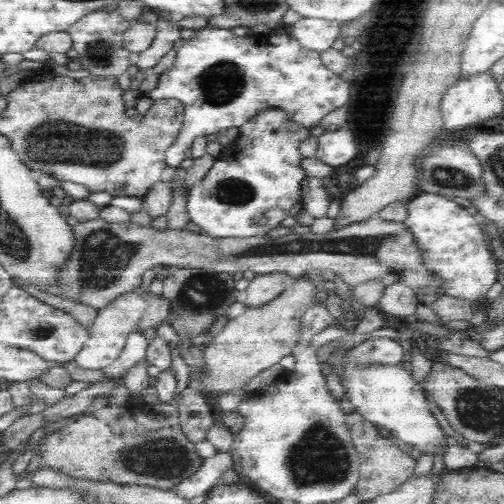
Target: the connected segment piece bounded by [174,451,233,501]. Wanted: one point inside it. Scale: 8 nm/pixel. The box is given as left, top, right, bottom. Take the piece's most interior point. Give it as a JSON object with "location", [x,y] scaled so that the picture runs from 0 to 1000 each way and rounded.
{"location":[413,944]}

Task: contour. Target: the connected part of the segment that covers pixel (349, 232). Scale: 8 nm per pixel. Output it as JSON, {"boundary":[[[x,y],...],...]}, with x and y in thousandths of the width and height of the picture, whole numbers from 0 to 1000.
{"boundary":[[[746,425],[730,437],[687,446],[687,452],[659,454],[637,466],[615,458],[601,466],[575,462],[552,472],[524,466],[427,474],[361,454],[313,460],[298,448],[274,448],[264,440],[258,440],[258,448],[234,448],[198,433],[147,446],[143,458],[149,480],[141,508],[115,536],[115,556],[93,565],[91,575],[192,615],[216,607],[226,593],[258,577],[270,577],[278,567],[278,548],[290,536],[302,536],[306,524],[327,532],[347,528],[353,534],[399,534],[458,546],[490,536],[510,546],[567,540],[583,554],[615,534],[659,536],[698,573],[734,556],[756,560],[762,571],[796,560],[827,591],[835,589],[833,601],[841,607],[853,607],[873,589],[871,577],[857,565],[853,538],[839,530],[839,508],[823,488],[813,454],[802,440],[758,437]]]}

